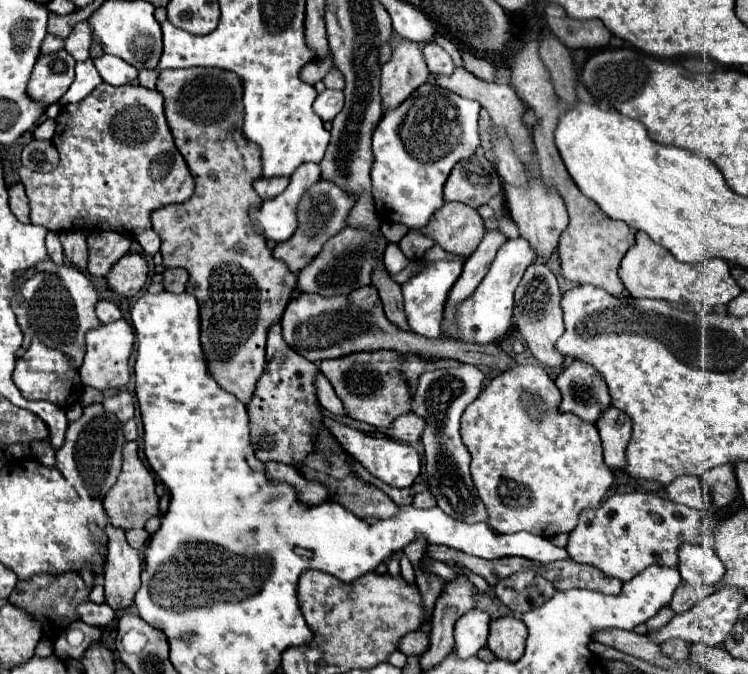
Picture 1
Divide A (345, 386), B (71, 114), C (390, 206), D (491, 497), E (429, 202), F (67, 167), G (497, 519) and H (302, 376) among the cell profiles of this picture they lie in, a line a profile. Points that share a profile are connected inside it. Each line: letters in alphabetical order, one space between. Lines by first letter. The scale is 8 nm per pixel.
A
B F
C E
D G
H

